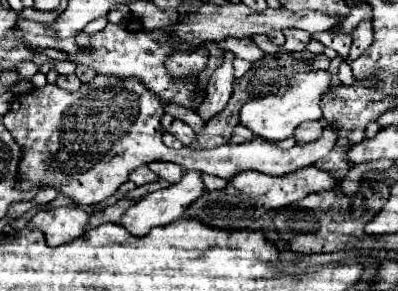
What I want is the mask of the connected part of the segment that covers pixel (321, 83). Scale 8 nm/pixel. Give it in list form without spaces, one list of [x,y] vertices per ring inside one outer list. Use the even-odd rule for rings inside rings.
[[[328,70],[306,72],[300,76],[298,82],[290,82],[288,86],[280,88],[276,94],[268,94],[264,98],[250,100],[240,110],[240,122],[252,130],[254,136],[262,136],[266,140],[284,140],[290,138],[294,128],[302,122],[320,120],[322,108],[320,100],[332,86],[332,74]]]

